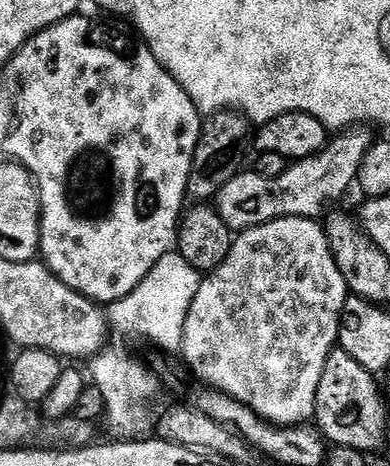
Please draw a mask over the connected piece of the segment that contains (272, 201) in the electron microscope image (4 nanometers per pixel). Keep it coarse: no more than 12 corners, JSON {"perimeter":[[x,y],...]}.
{"perimeter":[[338,133],[276,176],[236,173],[215,198],[233,232],[320,219],[373,143]]}

